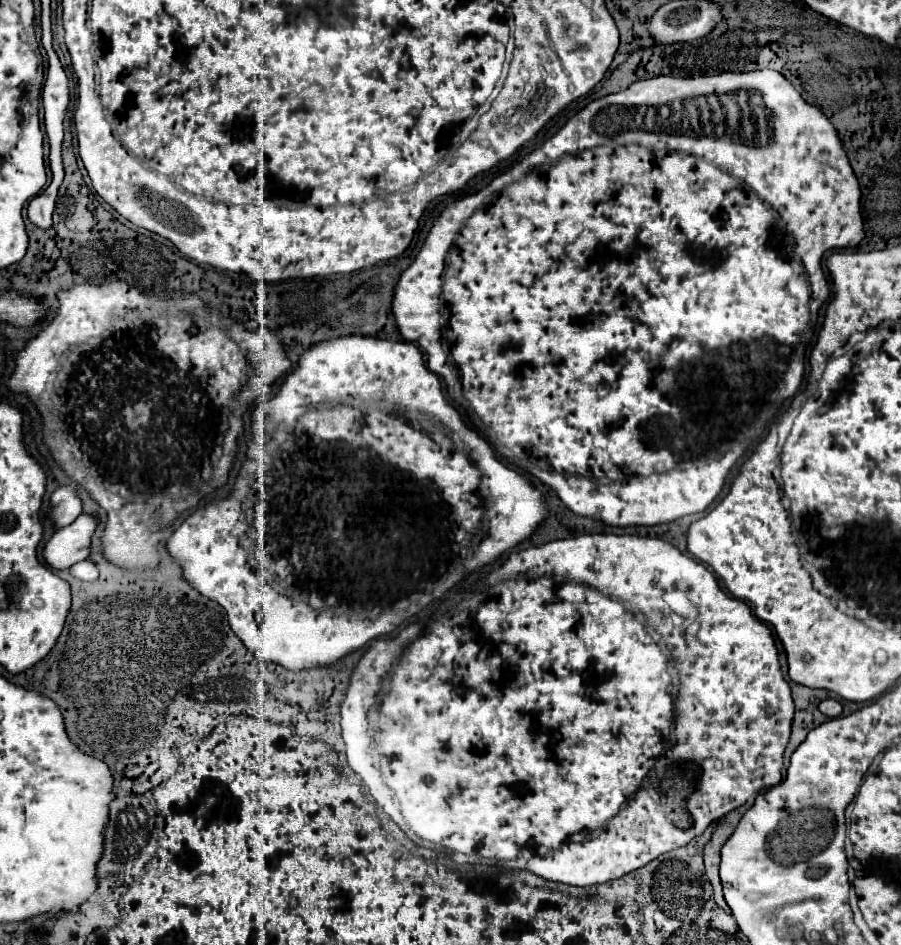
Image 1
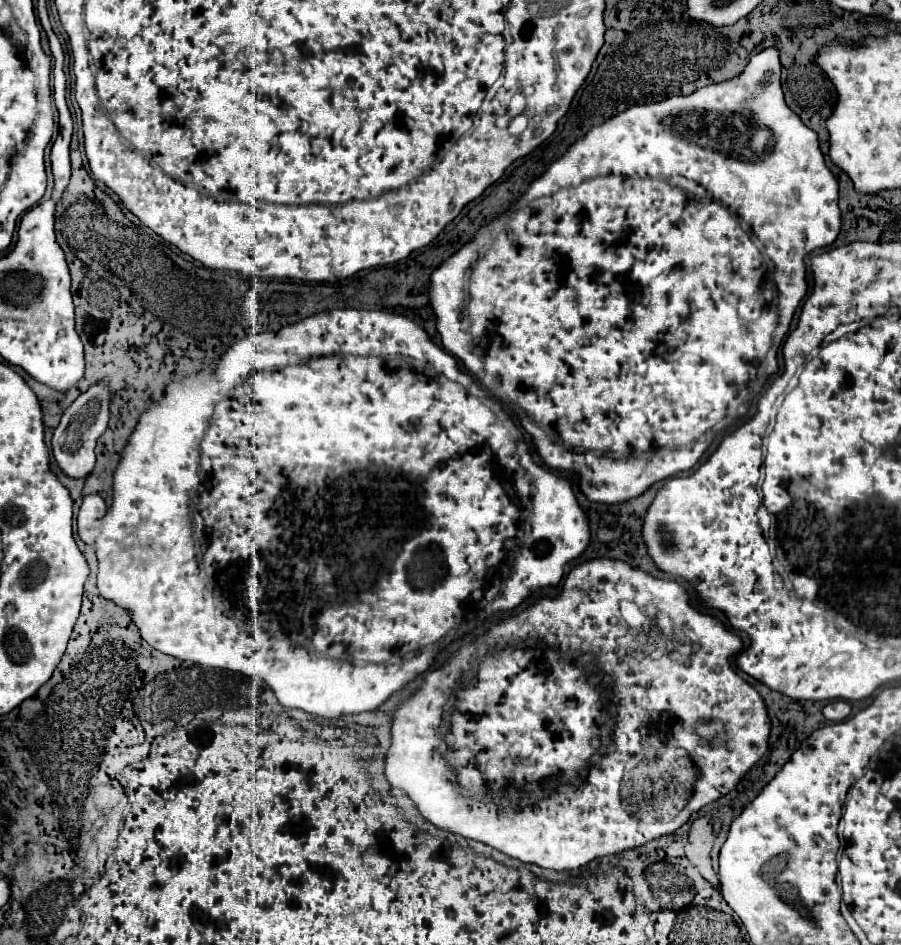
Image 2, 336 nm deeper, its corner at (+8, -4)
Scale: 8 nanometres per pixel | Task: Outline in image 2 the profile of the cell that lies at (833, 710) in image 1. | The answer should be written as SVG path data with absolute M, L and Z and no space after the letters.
M831 701L823 707L823 715L829 721L843 721L851 713L851 705L847 701Z

